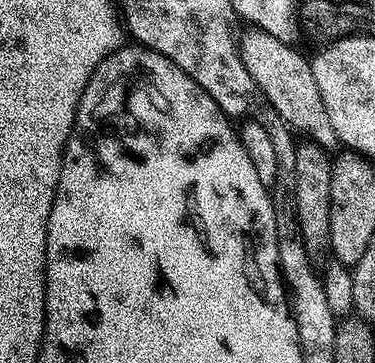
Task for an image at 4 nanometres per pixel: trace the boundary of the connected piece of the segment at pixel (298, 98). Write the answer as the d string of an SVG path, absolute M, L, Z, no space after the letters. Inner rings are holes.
M247 27L243 38L237 41L239 57L245 63L245 71L252 77L256 90L275 108L275 113L287 125L301 129L310 140L324 147L336 144L333 123L329 123L329 115L325 111L325 103L321 99L321 91L317 87L317 79L311 70L311 61L303 58L295 50L294 44L277 39L261 29Z

